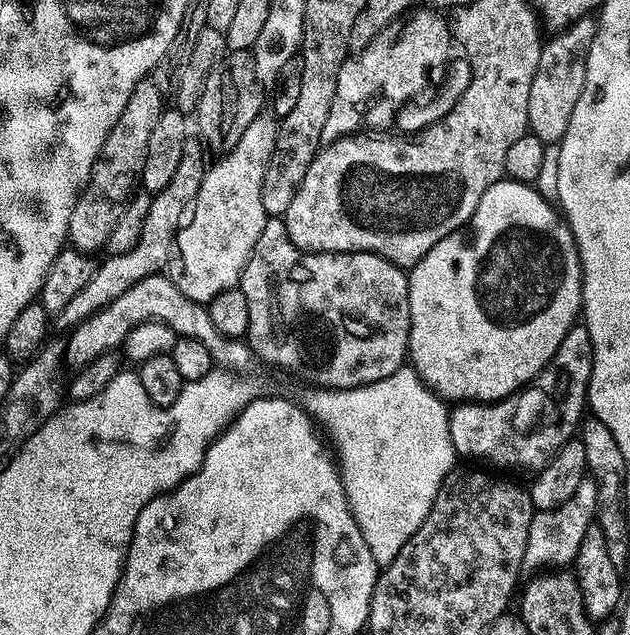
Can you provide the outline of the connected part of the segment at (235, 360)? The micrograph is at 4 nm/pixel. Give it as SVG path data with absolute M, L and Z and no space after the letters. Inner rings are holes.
M159 272L140 280L140 284L132 284L124 296L116 296L112 304L93 314L85 322L69 333L70 340L64 346L64 362L67 367L81 368L88 365L94 358L107 352L114 352L125 343L126 337L142 322L163 322L165 326L174 329L175 335L183 338L195 338L212 352L215 363L219 367L237 371L238 366L246 366L252 362L252 351L245 341L225 338L216 332L216 324L212 324L209 309L196 300L188 300L184 292L180 292L177 281L173 277L165 278L165 273Z

